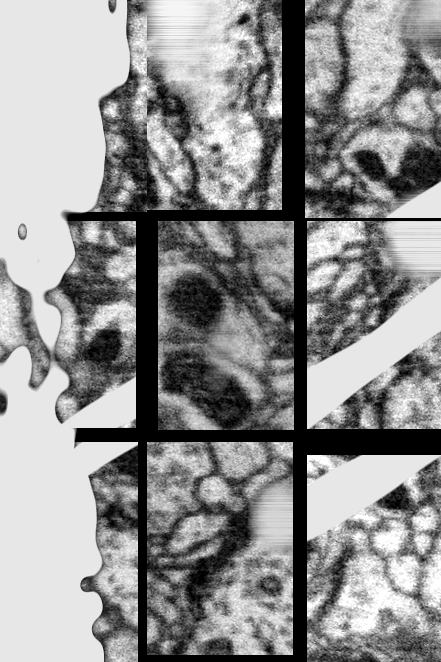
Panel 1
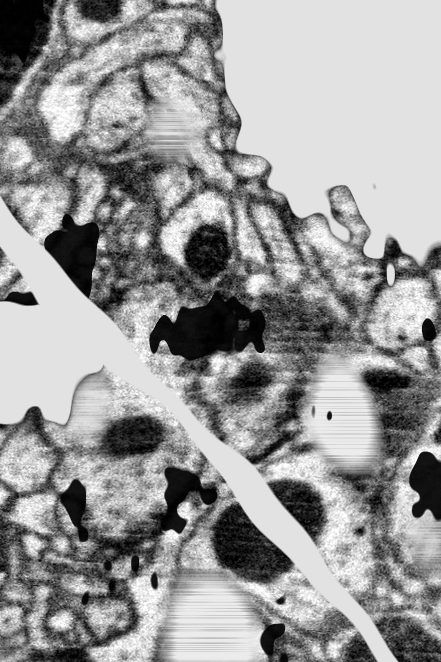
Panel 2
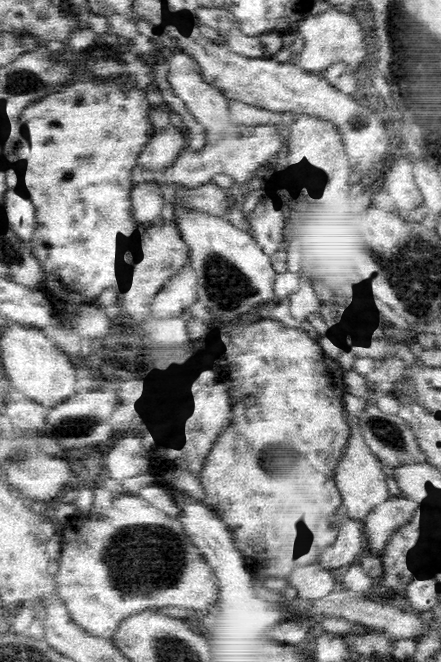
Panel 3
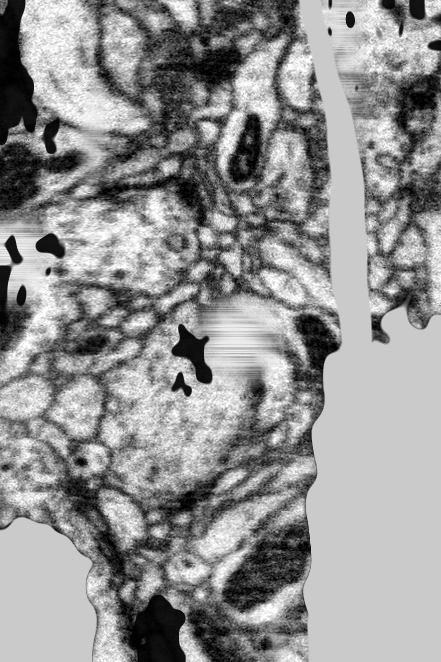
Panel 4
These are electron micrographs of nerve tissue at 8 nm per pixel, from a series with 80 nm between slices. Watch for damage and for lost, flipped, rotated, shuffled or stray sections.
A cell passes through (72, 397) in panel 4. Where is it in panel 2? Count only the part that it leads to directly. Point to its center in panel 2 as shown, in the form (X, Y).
(20, 467)

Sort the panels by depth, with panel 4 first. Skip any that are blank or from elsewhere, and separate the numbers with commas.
4, 1, 3, 2

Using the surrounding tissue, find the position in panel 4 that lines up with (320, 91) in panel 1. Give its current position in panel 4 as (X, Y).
(118, 98)

